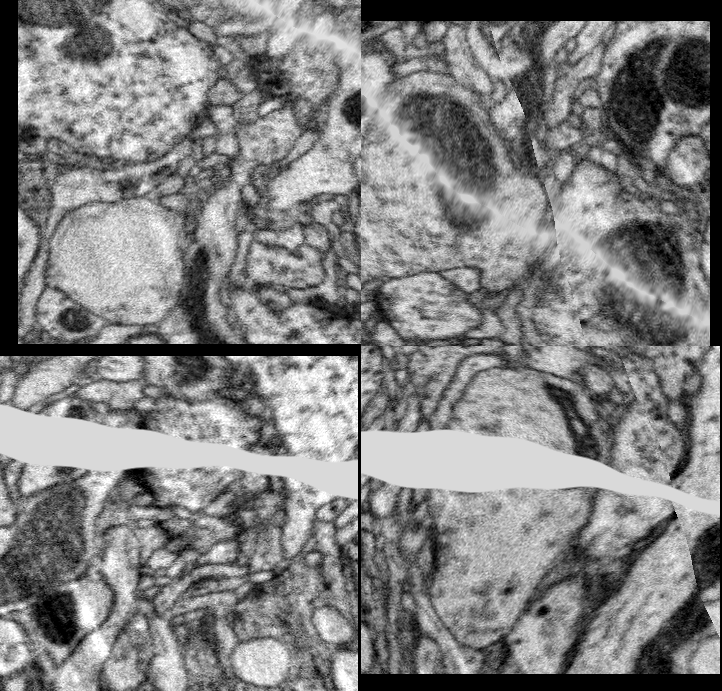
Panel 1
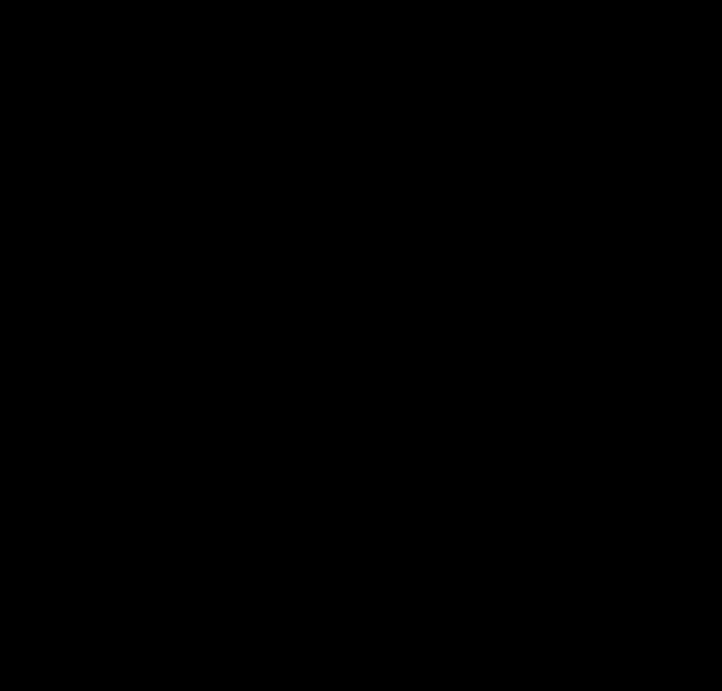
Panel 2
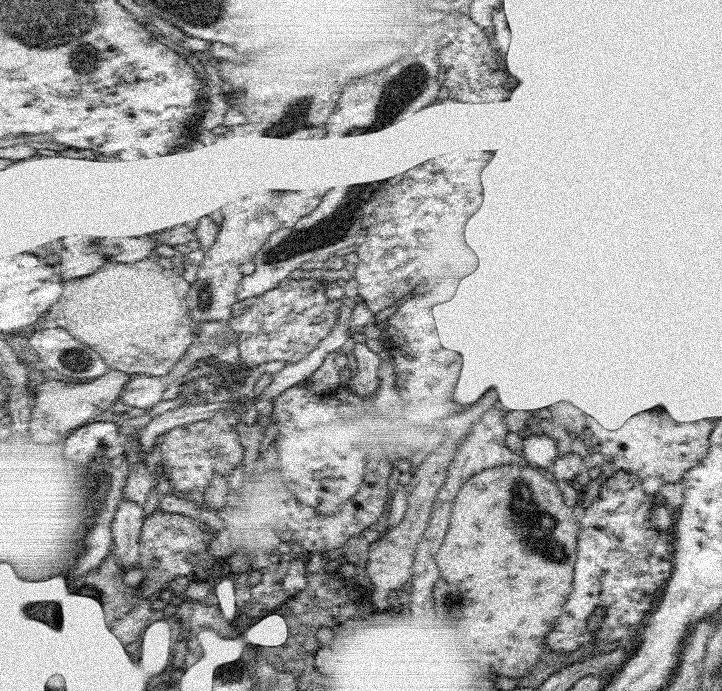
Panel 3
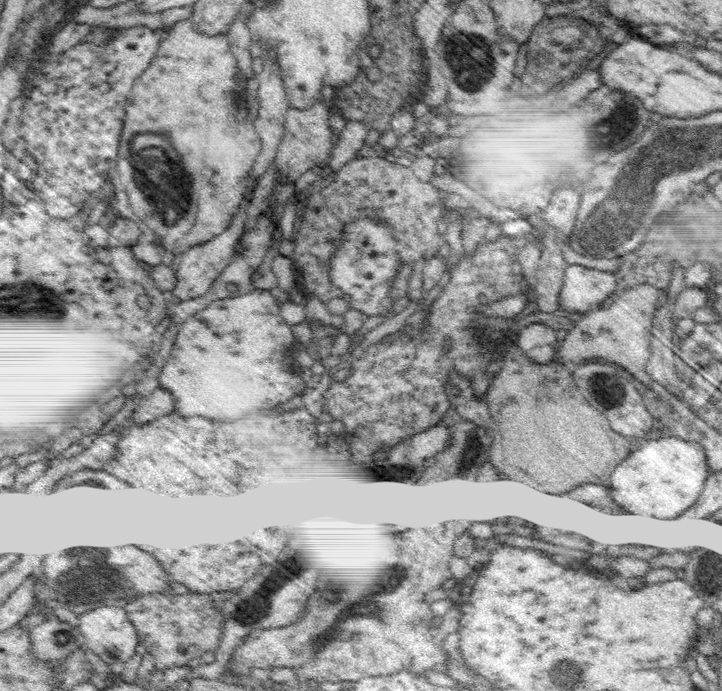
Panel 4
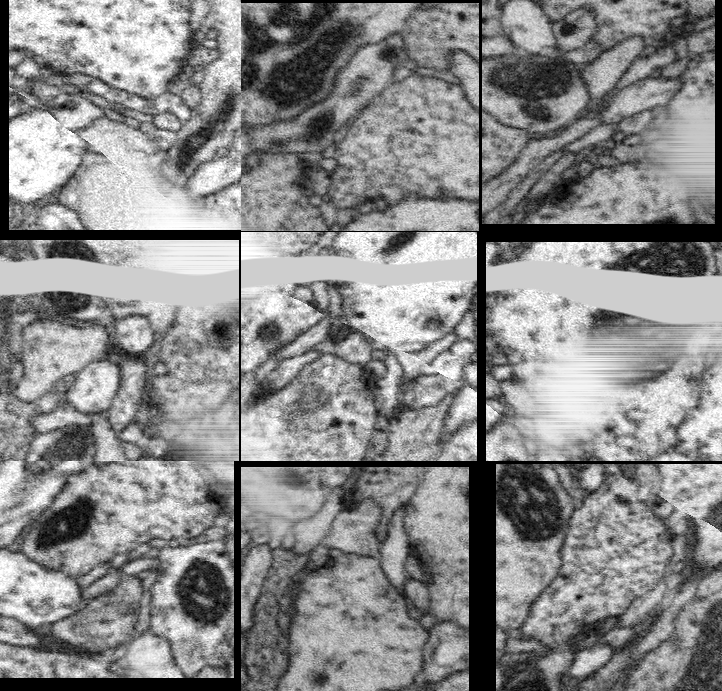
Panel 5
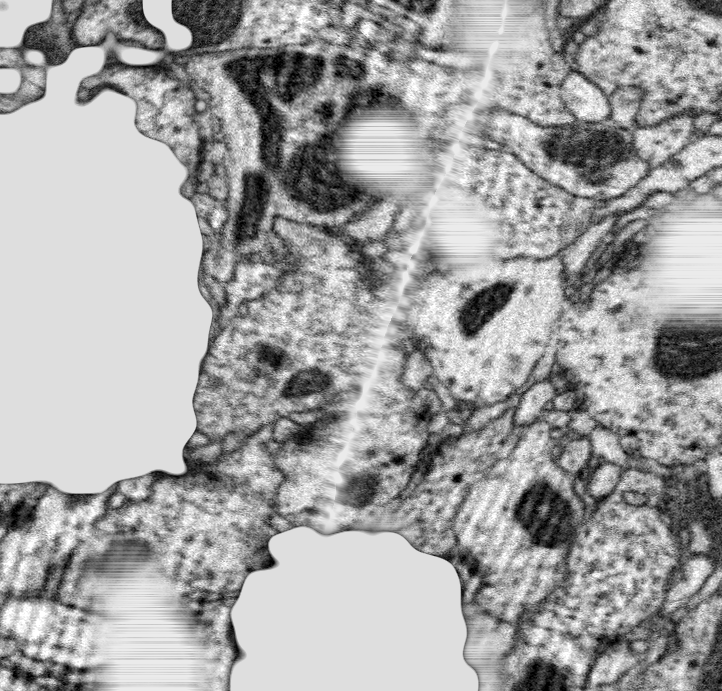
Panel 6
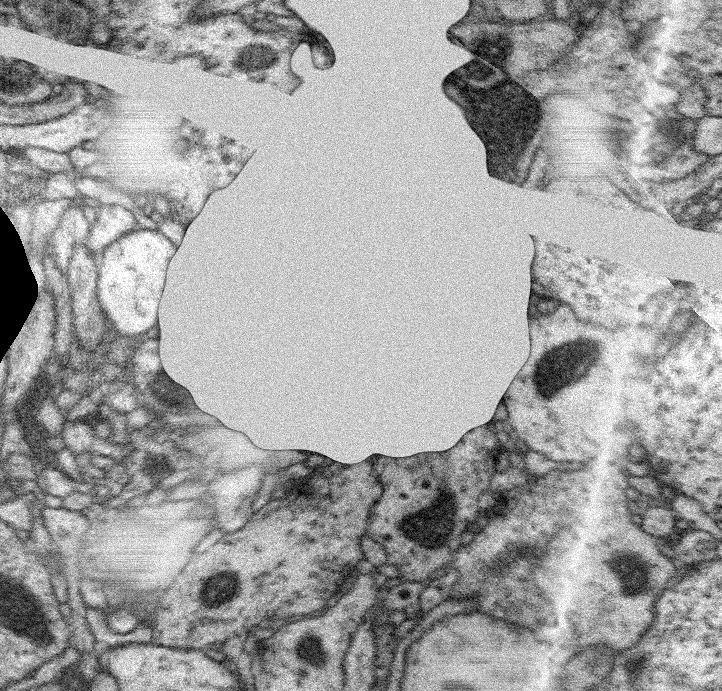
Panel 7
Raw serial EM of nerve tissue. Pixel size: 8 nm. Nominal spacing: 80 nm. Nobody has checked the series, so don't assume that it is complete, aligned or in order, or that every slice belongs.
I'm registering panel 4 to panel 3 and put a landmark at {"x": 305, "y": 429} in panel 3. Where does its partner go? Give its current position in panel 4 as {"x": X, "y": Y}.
{"x": 389, "y": 291}

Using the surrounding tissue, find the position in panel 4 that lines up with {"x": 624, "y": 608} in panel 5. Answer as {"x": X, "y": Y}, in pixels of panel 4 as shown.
{"x": 57, "y": 42}

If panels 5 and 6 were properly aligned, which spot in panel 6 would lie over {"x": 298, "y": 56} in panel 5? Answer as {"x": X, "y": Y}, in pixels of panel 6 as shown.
{"x": 314, "y": 129}

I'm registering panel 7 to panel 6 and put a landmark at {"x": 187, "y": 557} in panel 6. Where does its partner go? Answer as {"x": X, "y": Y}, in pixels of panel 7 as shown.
{"x": 256, "y": 577}

